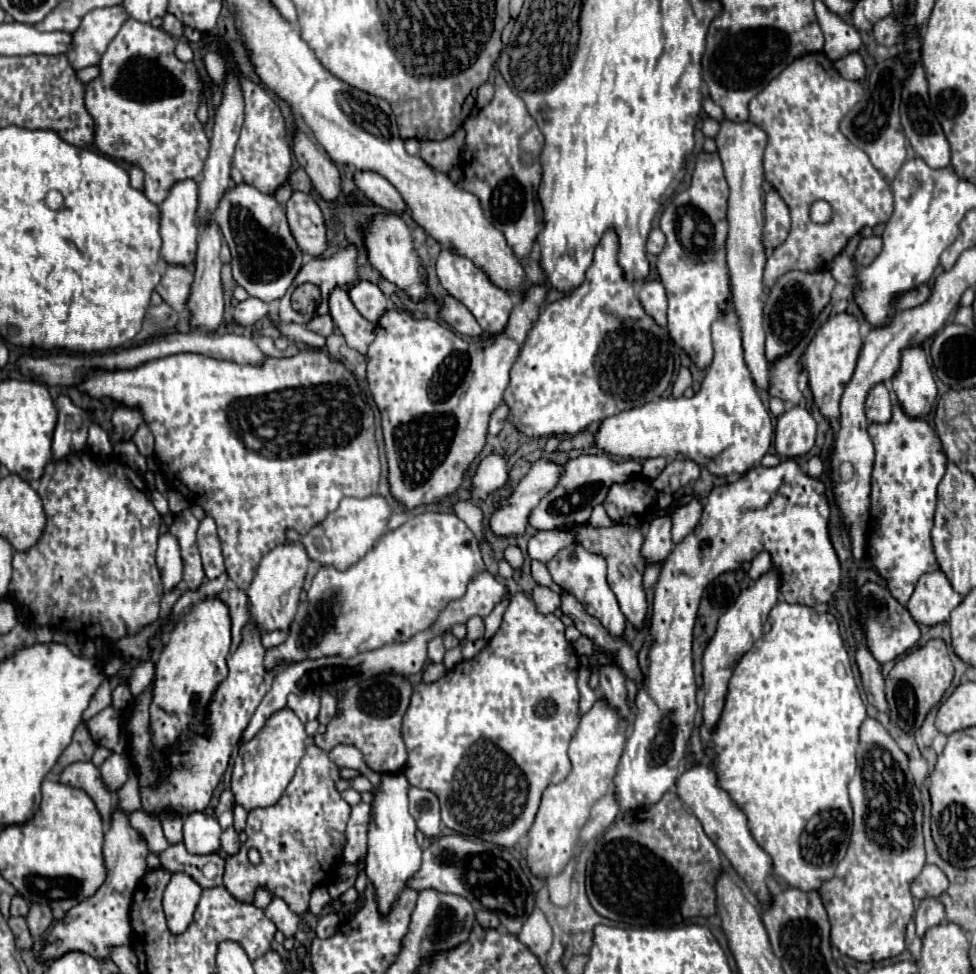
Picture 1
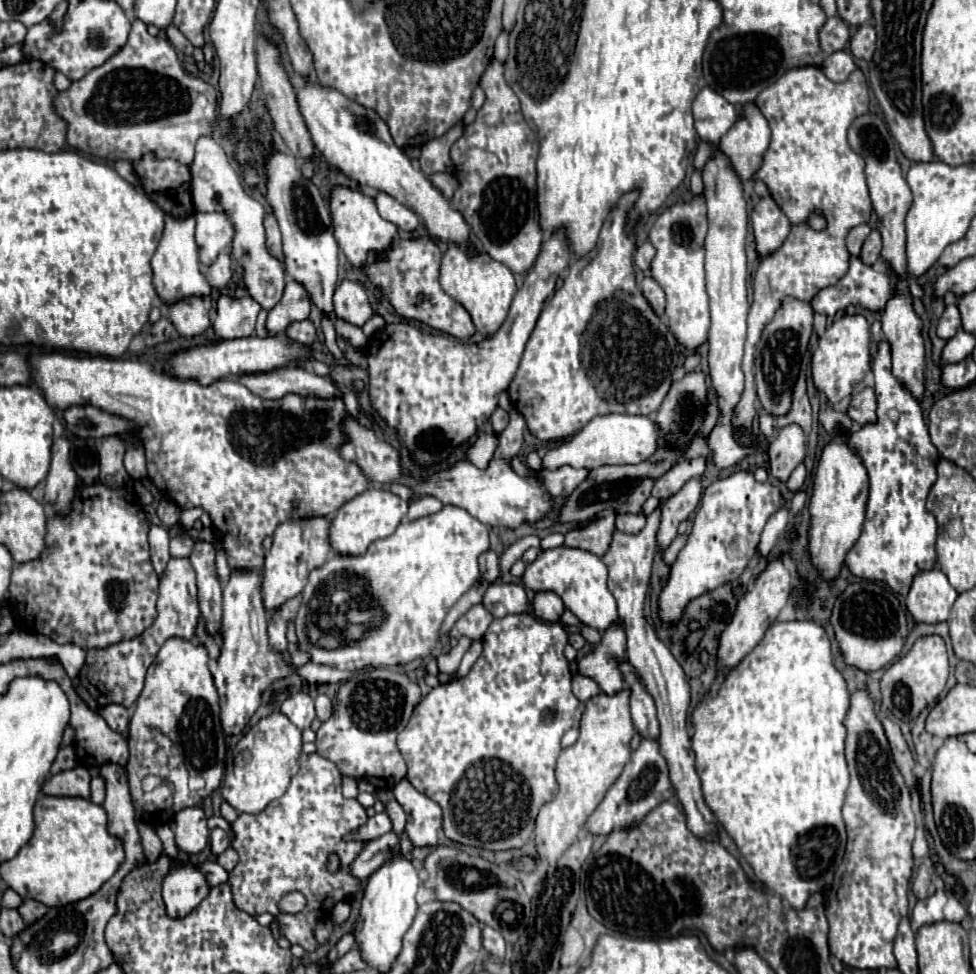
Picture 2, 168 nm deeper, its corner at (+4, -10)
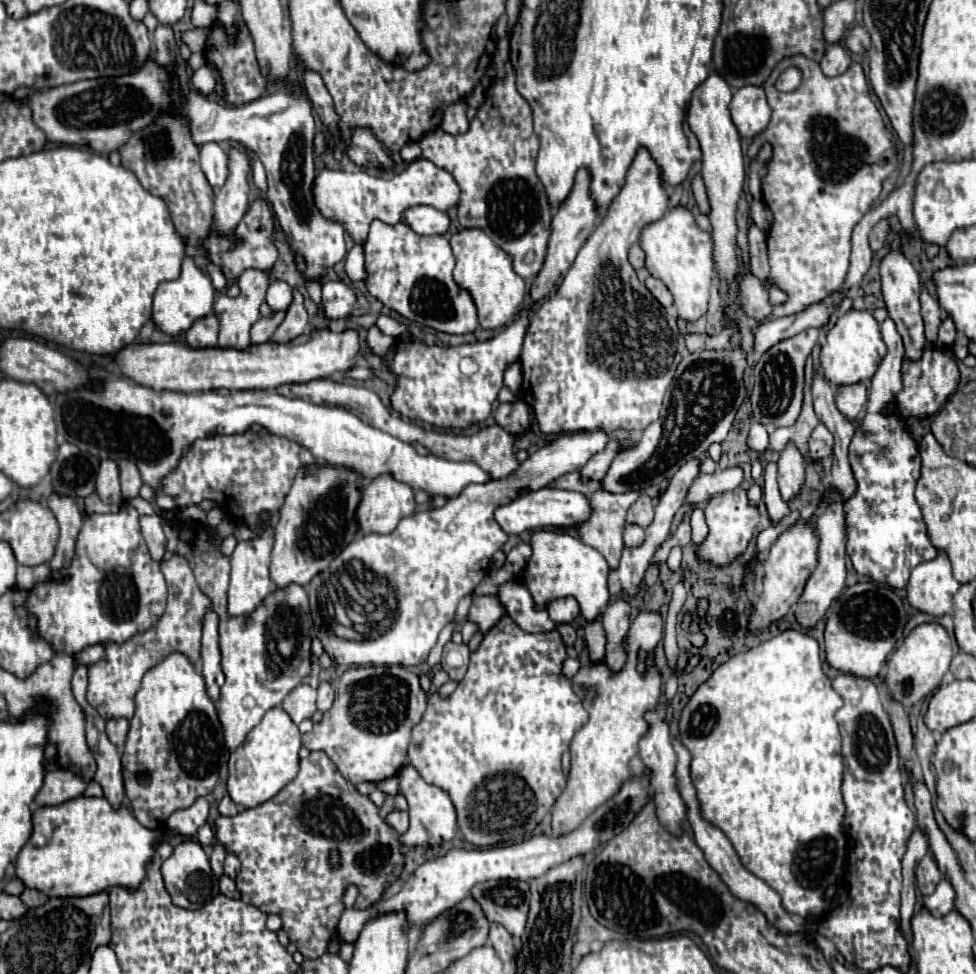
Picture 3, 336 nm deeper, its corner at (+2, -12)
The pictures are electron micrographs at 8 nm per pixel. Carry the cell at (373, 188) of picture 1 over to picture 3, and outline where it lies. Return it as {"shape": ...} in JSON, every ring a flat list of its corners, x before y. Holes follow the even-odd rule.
{"shape":[[428,205,408,207,402,213,402,217,404,217,404,223,408,223,418,235,442,235,450,227,448,213]]}

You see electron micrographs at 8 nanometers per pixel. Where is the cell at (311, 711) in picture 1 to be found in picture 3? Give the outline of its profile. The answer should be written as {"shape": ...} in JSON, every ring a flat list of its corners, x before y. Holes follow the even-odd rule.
{"shape":[[302,683,288,693,288,697,282,701,282,709,290,715,290,719,296,725,300,725,304,719,310,719,314,715,314,711,320,711,318,694,310,685]]}

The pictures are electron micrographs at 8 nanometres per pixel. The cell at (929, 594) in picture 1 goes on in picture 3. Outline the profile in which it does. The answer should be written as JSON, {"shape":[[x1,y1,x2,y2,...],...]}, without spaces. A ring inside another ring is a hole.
{"shape":[[938,553,936,559,920,563,910,573,906,587,908,601,916,611,942,617,952,615,952,597,960,583,952,577,952,567,946,555]]}

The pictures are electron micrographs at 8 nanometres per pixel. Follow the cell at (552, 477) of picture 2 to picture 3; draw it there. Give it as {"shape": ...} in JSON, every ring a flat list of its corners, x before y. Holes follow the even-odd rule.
{"shape":[[610,443,610,447,606,447,606,451,594,455,582,469,580,469,580,477,584,481,600,481,602,475,606,475,606,467,610,467,614,455,618,455,618,445]]}

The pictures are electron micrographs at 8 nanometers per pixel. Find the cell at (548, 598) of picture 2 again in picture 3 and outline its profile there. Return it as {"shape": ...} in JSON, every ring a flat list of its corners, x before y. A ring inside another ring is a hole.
{"shape":[[564,597,564,599,554,599,546,605,546,611,554,623,570,623,578,613,578,603,574,597]]}

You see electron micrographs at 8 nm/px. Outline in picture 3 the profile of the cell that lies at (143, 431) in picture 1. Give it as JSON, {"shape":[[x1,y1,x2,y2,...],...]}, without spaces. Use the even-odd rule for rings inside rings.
{"shape":[[120,461,120,485,122,485,122,495,124,499,134,499,138,497,140,485,142,485,142,477,138,467,132,461]]}

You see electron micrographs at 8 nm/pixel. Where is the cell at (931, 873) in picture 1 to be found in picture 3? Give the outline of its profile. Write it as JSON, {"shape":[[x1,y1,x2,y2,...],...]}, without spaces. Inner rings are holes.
{"shape":[[928,853,916,867,916,887,920,889,922,895,930,895,940,881,942,881,942,873,938,871,934,857]]}

